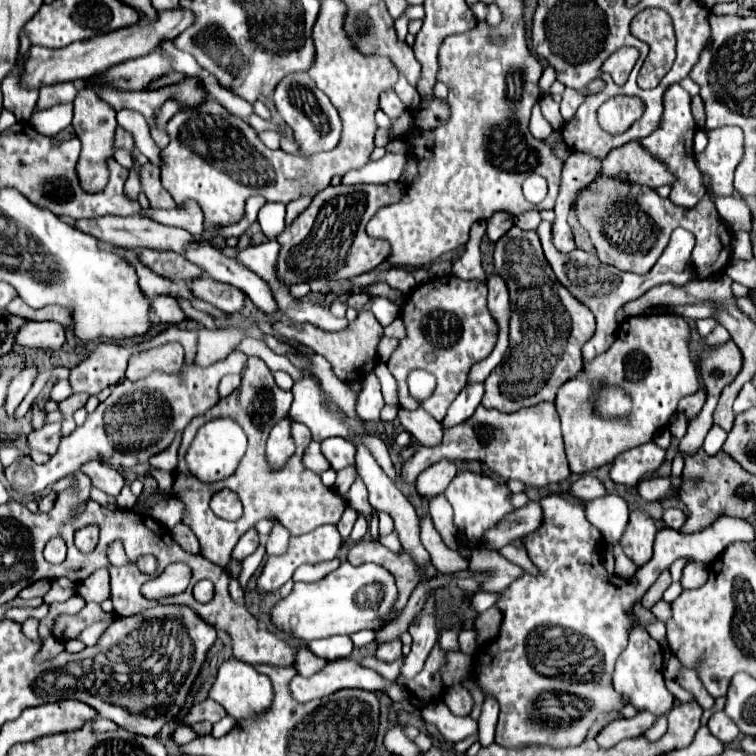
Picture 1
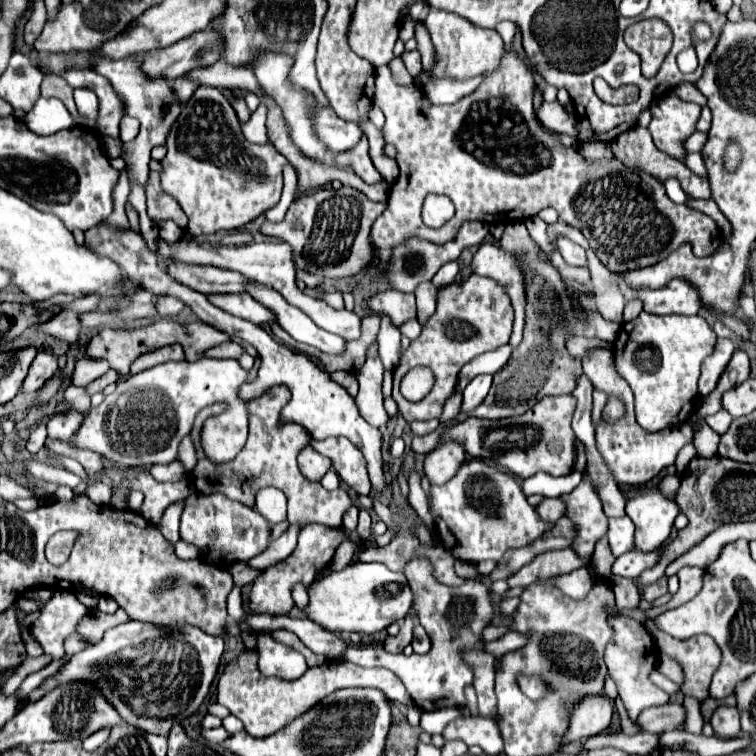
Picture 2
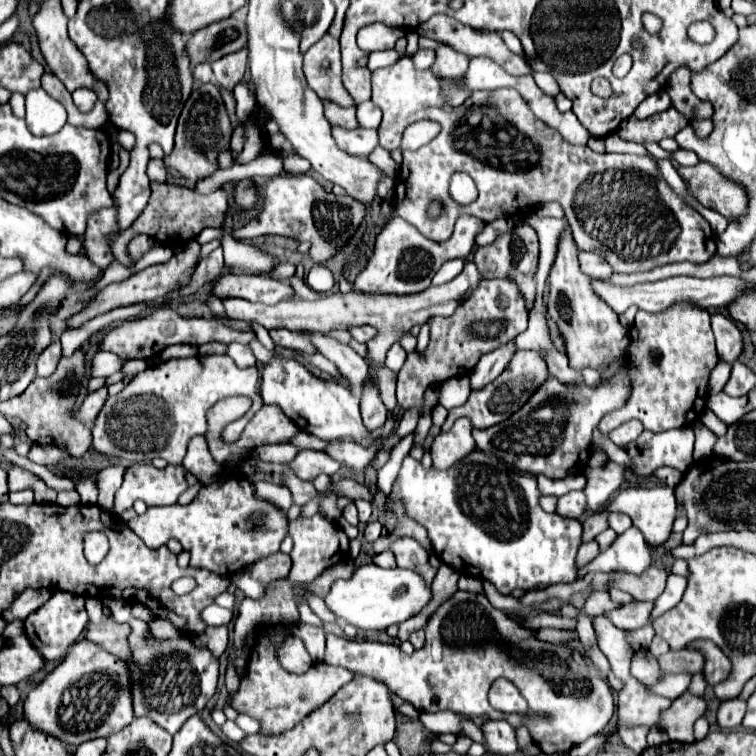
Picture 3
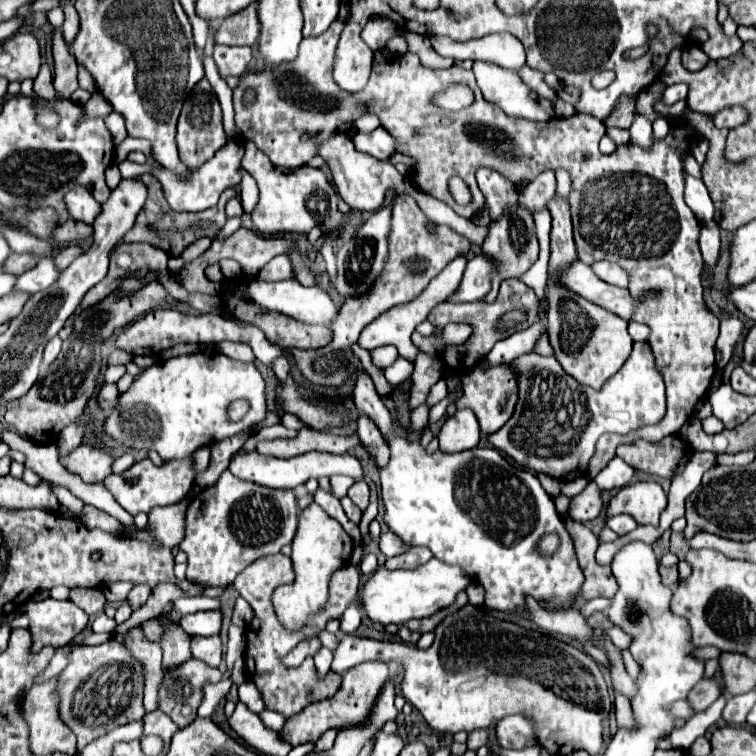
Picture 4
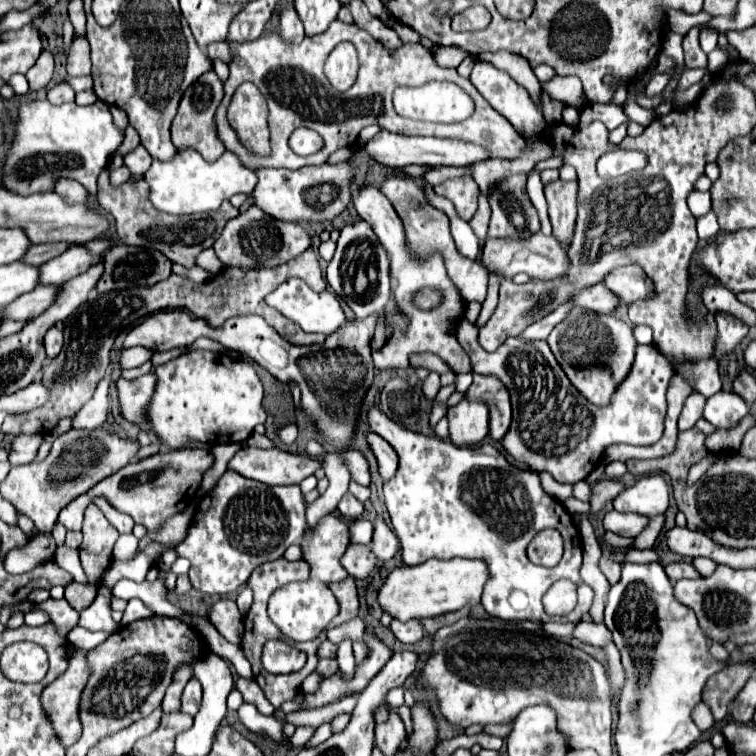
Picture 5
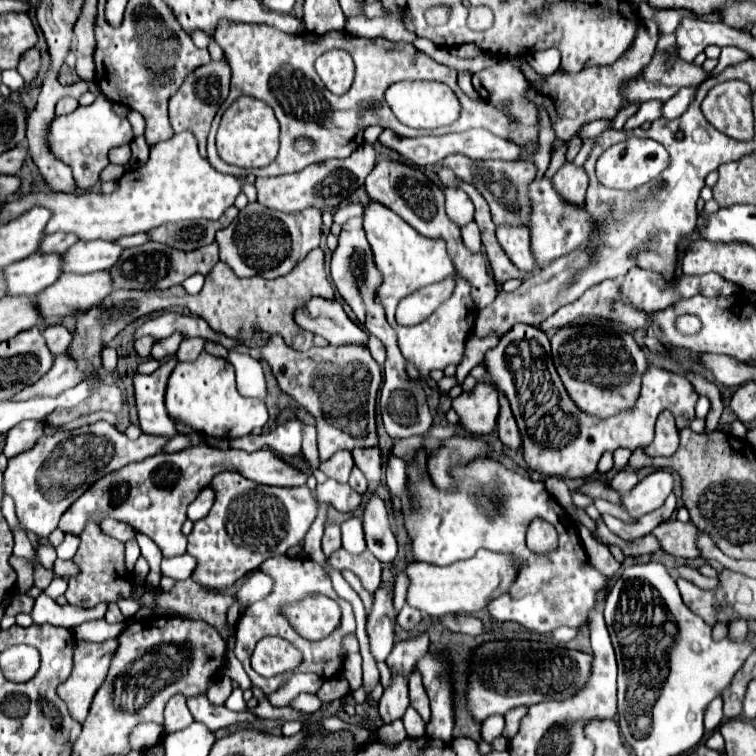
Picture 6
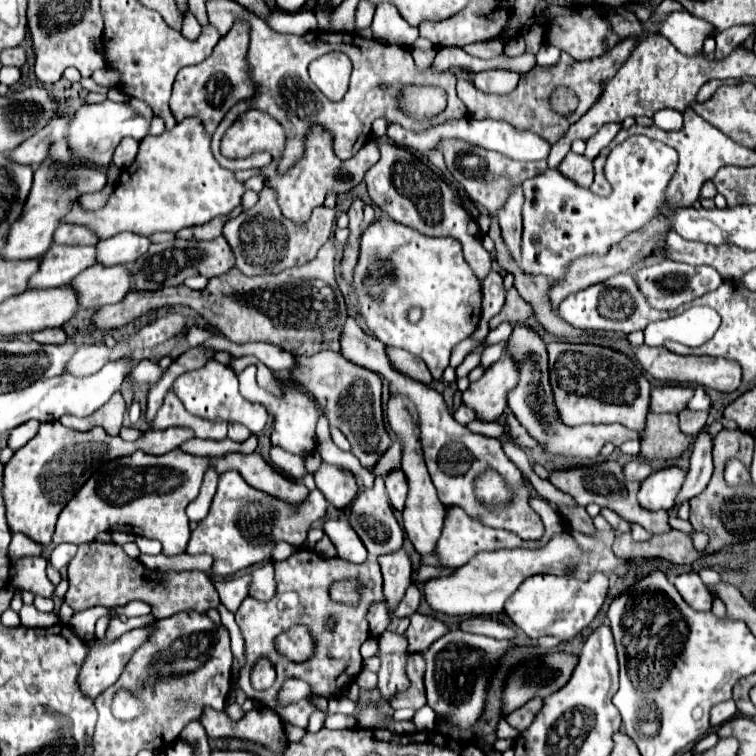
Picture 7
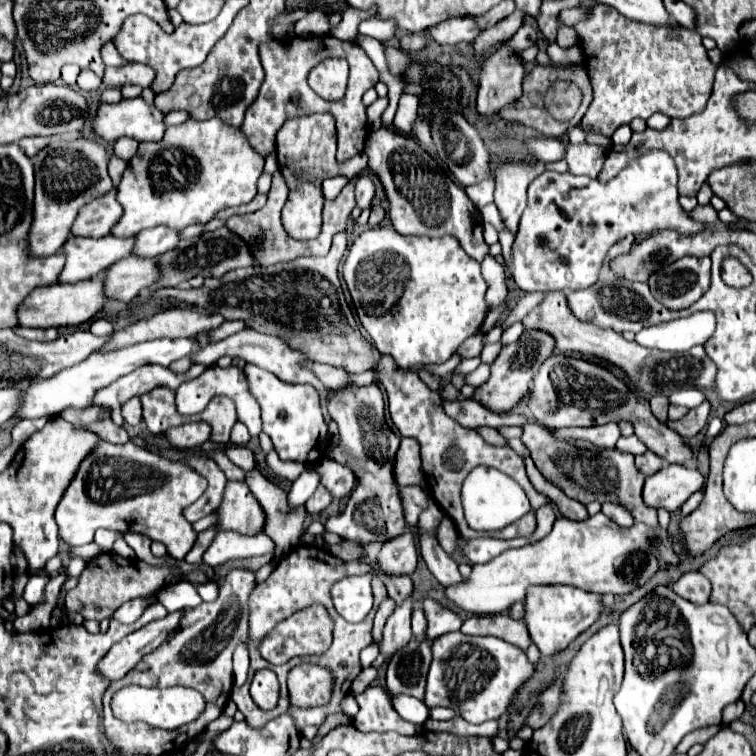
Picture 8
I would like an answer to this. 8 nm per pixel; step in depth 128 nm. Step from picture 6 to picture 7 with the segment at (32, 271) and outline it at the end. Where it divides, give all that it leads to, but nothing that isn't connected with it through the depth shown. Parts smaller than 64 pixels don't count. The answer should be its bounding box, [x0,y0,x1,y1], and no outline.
[28,244,96,288]

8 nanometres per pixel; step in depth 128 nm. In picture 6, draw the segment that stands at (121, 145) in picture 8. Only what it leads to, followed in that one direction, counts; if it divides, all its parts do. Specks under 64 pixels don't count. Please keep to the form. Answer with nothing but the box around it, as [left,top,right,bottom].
[110,146,130,164]

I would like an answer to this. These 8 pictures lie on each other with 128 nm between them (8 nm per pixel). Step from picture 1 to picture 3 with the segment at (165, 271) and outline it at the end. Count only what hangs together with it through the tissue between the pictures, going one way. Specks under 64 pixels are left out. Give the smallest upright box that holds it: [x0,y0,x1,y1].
[212,274,294,304]

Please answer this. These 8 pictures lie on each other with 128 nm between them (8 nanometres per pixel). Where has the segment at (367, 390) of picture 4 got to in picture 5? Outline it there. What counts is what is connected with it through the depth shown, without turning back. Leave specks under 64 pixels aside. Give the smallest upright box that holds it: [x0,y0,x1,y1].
[368,406,594,622]

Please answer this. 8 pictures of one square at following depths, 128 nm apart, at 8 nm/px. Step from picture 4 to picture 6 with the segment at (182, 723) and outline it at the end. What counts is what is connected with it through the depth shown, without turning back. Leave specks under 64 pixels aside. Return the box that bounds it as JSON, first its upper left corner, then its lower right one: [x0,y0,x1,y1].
[188,696,254,732]

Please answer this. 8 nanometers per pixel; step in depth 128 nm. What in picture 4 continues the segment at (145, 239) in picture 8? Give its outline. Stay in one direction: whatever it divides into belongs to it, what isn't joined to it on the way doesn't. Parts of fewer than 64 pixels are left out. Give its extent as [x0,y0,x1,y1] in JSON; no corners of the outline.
[12,258,60,294]

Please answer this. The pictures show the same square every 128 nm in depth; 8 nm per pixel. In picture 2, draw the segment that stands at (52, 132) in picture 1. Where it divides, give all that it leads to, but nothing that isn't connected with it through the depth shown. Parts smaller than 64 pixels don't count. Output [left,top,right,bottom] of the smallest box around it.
[24,98,76,134]

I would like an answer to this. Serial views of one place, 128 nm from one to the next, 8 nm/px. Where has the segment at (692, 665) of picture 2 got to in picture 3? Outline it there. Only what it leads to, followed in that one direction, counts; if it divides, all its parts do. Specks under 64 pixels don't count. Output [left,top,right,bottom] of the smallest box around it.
[686,640,732,686]

